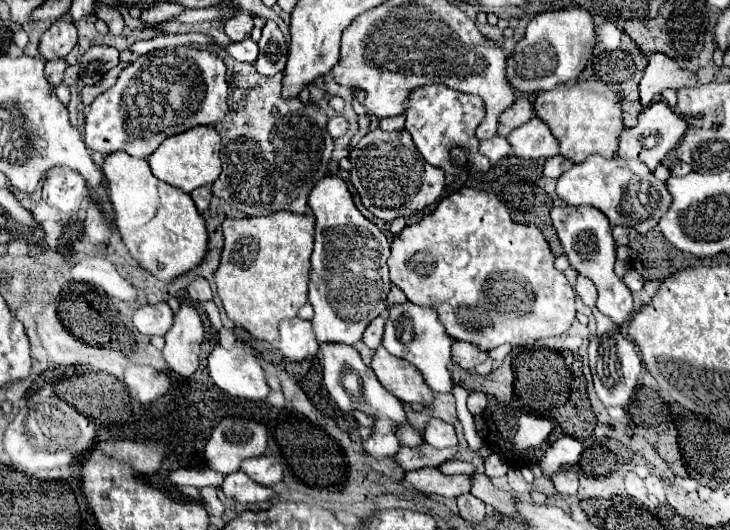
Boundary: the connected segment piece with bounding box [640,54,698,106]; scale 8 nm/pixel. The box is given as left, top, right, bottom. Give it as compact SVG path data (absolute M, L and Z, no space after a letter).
M650 54L646 72L640 80L640 102L642 106L650 106L652 98L666 88L678 90L682 86L696 86L698 78L694 72L680 68L666 54Z

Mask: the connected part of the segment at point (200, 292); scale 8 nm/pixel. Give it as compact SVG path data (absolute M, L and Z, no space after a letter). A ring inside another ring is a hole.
M198 278L196 282L192 282L188 286L188 296L190 296L192 302L204 304L204 302L212 300L212 290L210 290L210 286L208 286L208 282L204 278Z

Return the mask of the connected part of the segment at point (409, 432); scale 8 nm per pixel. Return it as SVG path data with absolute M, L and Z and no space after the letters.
M402 426L398 430L398 438L402 440L404 446L418 446L418 444L422 444L422 436L420 436L420 432L414 426Z

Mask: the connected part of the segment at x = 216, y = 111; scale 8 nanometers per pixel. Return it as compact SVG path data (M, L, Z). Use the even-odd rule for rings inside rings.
M192 46L160 48L138 56L120 72L116 84L90 104L84 128L86 146L102 156L124 150L148 160L168 136L202 124L214 126L228 114L224 74L226 66L218 54Z

